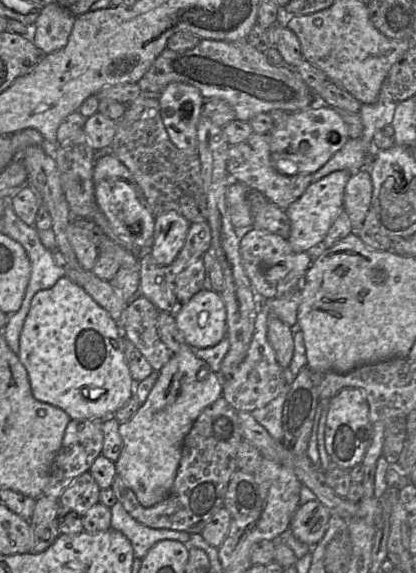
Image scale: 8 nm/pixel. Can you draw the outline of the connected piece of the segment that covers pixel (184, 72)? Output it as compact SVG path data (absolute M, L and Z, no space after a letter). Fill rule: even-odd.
M201 39L200 43L190 50L173 51L165 48L156 58L149 70L138 83L143 91L160 94L170 83L182 82L197 88L206 100L219 98L228 102L236 113L236 119L249 122L259 113L272 110L283 110L287 113L303 111L317 100L315 93L302 80L294 68L287 65L271 65L265 54L254 48L248 40L226 42L211 39Z

